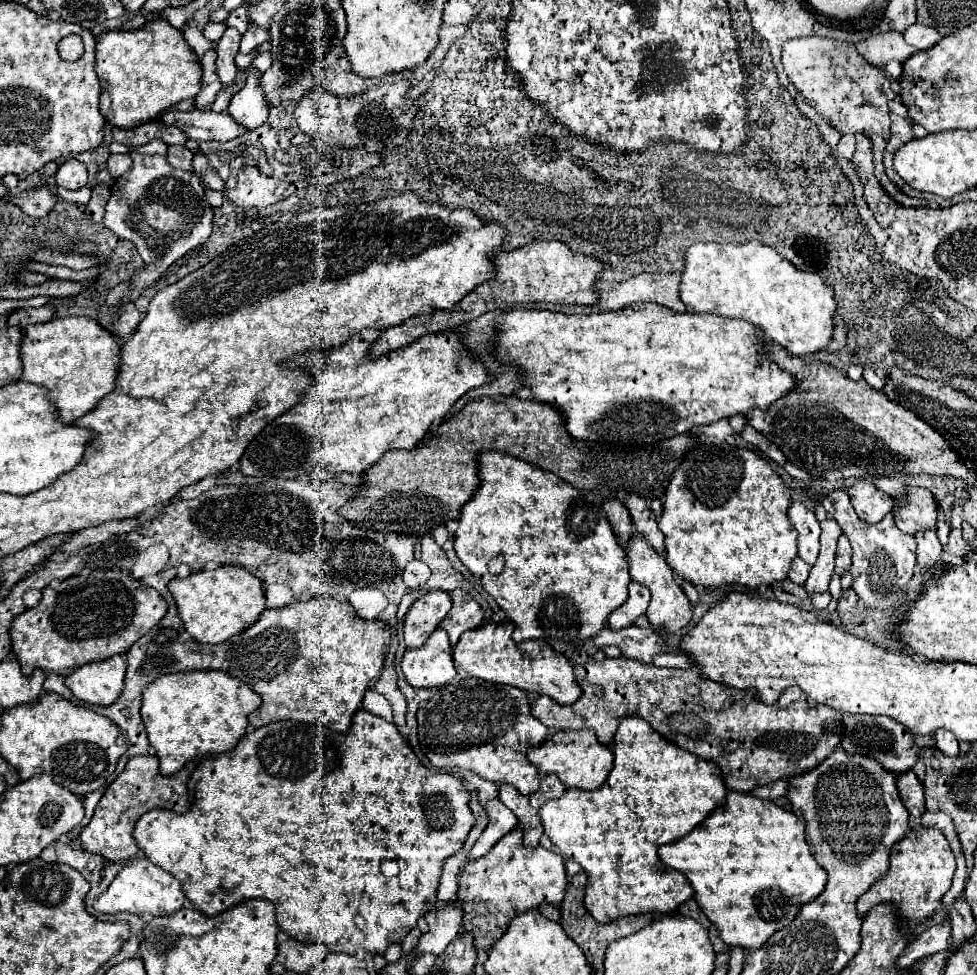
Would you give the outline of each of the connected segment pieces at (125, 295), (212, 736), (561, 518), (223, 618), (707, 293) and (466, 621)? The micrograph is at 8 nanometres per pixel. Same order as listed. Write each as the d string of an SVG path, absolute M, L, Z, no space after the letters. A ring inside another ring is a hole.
M135 151L129 155L133 165L113 183L103 225L115 235L133 241L145 265L133 279L129 279L131 283L121 283L109 291L97 315L97 323L119 339L135 333L141 321L135 301L143 295L143 291L159 281L161 275L187 251L203 245L213 231L213 209L205 203L199 175L171 167L161 155L141 155Z
M225 671L167 673L143 691L141 717L157 751L161 775L177 773L187 761L231 751L245 735L247 715L259 709L261 697Z
M481 451L481 455L477 455L477 463L479 463L477 465L479 489L463 505L461 515L459 515L459 527L455 531L453 547L455 547L457 557L473 573L473 577L483 585L483 589L497 601L497 605L505 611L505 615L515 623L515 631L513 631L513 641L515 643L521 643L521 641L527 641L527 639L543 639L545 643L549 643L559 653L565 653L569 647L577 647L577 645L585 643L587 639L591 639L593 635L597 635L605 627L605 621L607 621L609 613L615 611L617 607L621 607L621 603L625 603L627 585L631 583L625 549L617 543L617 537L613 535L613 529L609 527L609 521L605 519L605 511L601 509L599 499L589 491L575 489L571 483L559 479L553 473L537 469L537 467L533 467L533 465L521 461L521 459L515 459L513 455L505 455L505 453L499 453L499 451Z
M217 567L213 571L191 573L187 579L175 577L169 583L169 591L175 597L179 617L187 633L201 643L223 643L235 633L247 629L265 609L263 581L251 575L245 567Z
M749 241L743 245L733 243L693 243L685 253L685 271L681 273L679 297L687 309L695 313L715 313L723 317L743 319L759 327L767 339L785 347L791 355L805 357L819 349L829 347L835 299L833 289L821 283L815 273L803 273L795 269L787 259L783 259L775 249L761 245L759 241Z
M455 589L451 593L451 599L453 599L453 607L439 627L447 631L451 645L455 645L465 631L483 625L483 611L479 603L463 589Z

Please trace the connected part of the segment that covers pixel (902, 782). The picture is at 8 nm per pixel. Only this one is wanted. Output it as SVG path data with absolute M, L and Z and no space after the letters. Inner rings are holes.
M909 769L907 773L903 773L903 775L899 775L899 779L897 779L897 789L899 789L899 795L901 795L901 799L903 799L903 803L905 803L905 807L907 807L907 803L911 801L911 805L915 807L925 807L925 803L923 803L923 799L925 799L925 791L923 791L923 785L919 783L919 779L917 779L917 775Z

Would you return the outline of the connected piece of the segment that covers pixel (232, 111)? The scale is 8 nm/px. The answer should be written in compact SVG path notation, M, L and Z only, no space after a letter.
M249 73L245 87L233 95L229 103L229 115L249 129L255 129L267 121L269 101L265 99L265 93L261 91L261 85L253 73Z

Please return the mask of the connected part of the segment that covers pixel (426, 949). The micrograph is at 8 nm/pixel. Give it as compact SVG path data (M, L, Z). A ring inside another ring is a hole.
M453 899L449 907L441 907L441 909L433 907L425 919L429 923L429 933L419 939L417 955L423 955L423 953L441 955L449 945L449 941L453 939L453 935L461 931L461 921L463 921L461 907L457 899Z

